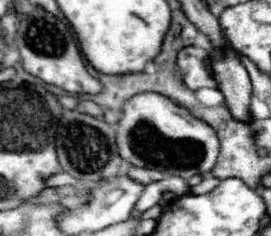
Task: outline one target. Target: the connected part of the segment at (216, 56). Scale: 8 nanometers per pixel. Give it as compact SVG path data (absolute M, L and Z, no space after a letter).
M226 48L226 52L214 52L210 60L214 68L214 78L226 98L232 116L236 120L248 120L252 86L246 68L240 64L232 48Z

